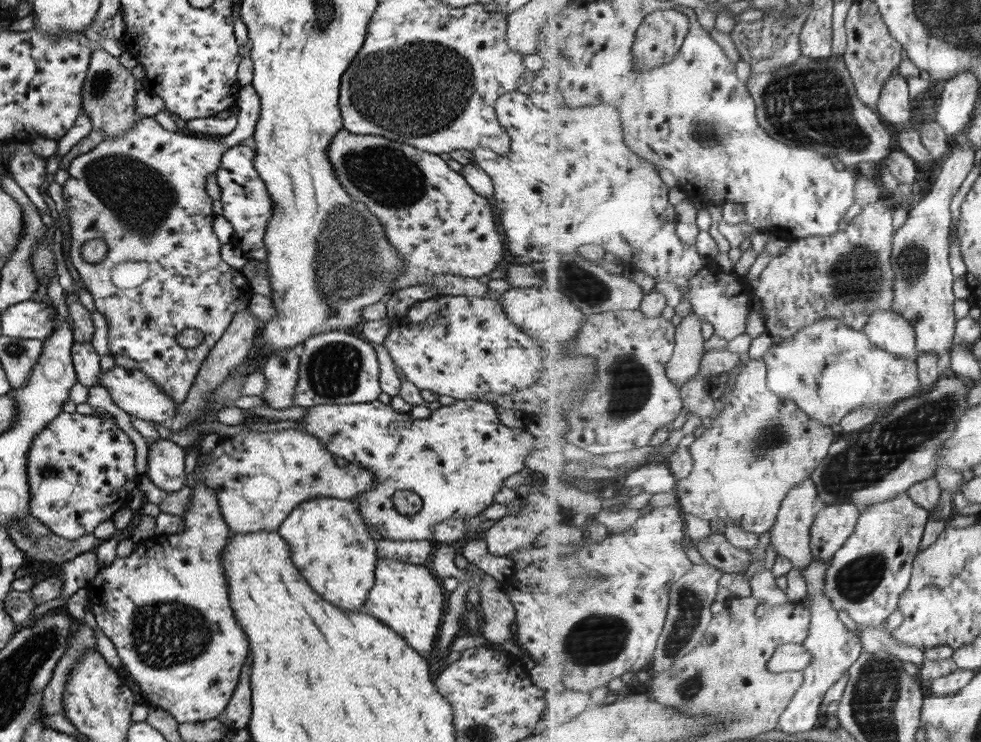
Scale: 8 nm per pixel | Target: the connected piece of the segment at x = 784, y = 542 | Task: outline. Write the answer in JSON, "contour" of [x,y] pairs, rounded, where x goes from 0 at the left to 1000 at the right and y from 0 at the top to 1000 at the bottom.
{"contour":[[[825,643],[822,648],[815,650],[802,667],[797,677],[797,686],[794,689],[791,706],[786,714],[787,736],[793,748],[808,756],[809,764],[820,774],[820,768],[830,753],[827,728],[827,709],[831,702],[831,695],[835,685],[834,660],[831,648]]]}

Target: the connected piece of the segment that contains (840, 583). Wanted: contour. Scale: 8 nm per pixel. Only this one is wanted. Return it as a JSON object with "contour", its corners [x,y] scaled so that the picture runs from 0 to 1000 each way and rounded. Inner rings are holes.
{"contour":[[[925,663],[913,667],[910,674],[892,681],[884,681],[870,721],[857,741],[851,745],[842,771],[842,799],[850,818],[860,822],[874,844],[902,846],[902,836],[915,821],[919,801],[927,792],[932,757],[948,698],[945,689],[938,683]]]}

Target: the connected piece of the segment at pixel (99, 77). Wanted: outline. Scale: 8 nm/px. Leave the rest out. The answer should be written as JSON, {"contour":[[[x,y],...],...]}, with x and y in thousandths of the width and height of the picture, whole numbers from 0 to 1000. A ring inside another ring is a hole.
{"contour":[[[102,63],[92,73],[88,104],[83,121],[84,147],[94,164],[95,177],[105,177],[109,185],[117,186],[135,171],[142,155],[137,152],[137,129],[140,121],[134,96],[127,93],[119,78],[109,73]]]}

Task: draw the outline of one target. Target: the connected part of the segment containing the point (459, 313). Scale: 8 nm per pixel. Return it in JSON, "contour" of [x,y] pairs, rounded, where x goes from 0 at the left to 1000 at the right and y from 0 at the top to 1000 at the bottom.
{"contour":[[[448,398],[422,407],[405,437],[399,437],[389,465],[402,492],[424,523],[437,526],[464,540],[492,540],[492,532],[517,532],[541,522],[551,504],[548,461],[529,445],[512,419],[507,403]]]}

